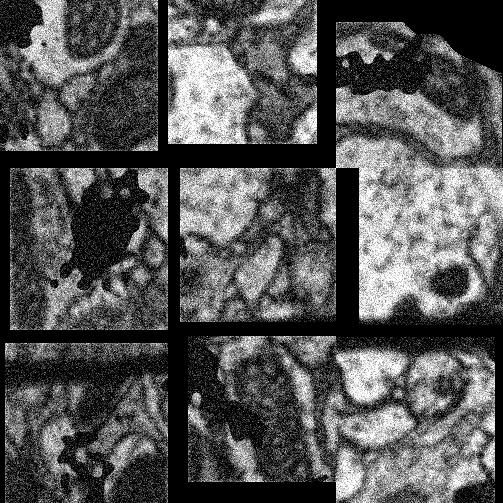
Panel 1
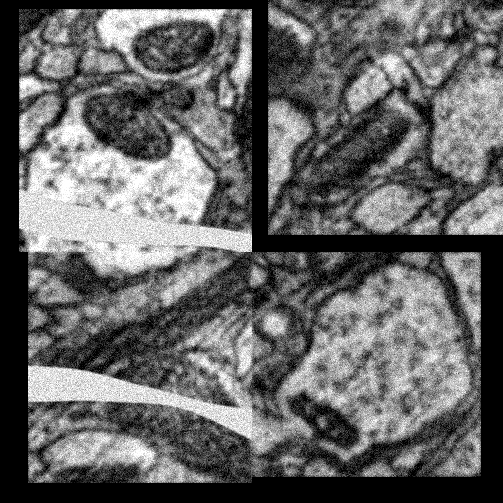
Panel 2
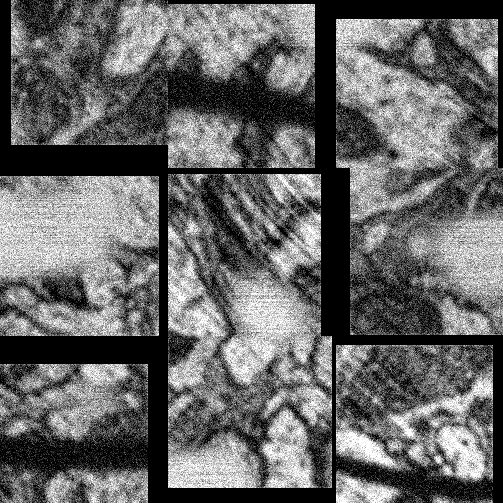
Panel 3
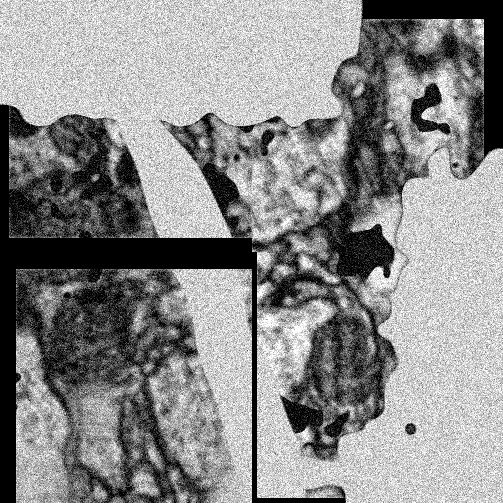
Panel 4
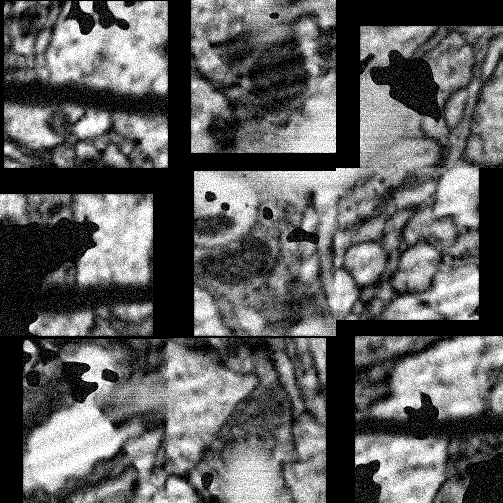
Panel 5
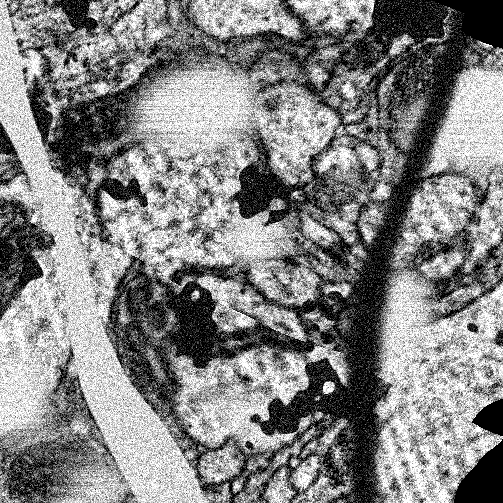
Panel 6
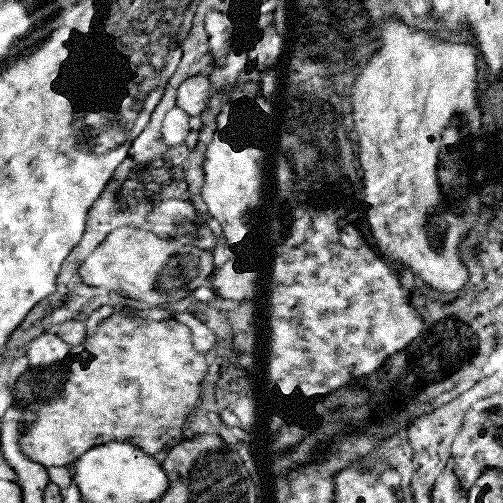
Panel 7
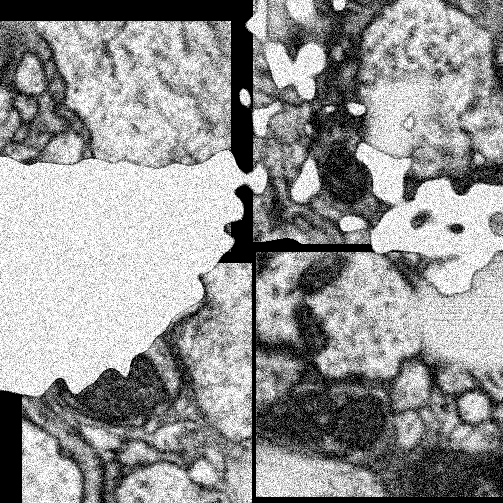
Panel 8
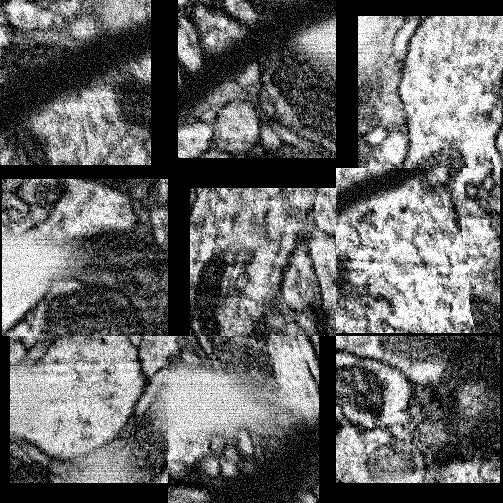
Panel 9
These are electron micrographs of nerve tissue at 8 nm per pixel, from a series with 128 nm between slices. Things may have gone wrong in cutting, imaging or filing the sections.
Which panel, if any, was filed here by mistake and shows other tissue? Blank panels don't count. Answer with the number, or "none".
9

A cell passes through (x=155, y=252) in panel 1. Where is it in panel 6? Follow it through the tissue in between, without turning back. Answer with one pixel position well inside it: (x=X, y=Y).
(x=254, y=462)

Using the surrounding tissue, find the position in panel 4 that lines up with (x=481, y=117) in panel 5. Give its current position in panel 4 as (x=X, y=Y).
(x=159, y=466)

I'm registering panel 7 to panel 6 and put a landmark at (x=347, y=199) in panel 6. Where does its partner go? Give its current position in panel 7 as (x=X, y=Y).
(x=227, y=381)

